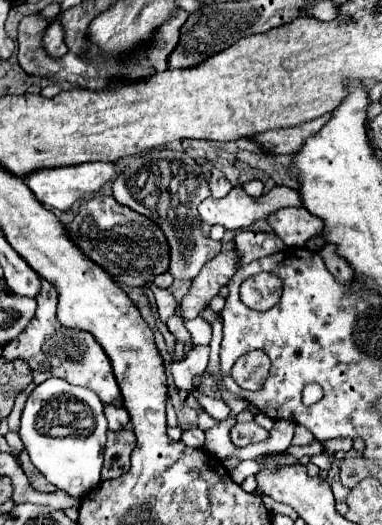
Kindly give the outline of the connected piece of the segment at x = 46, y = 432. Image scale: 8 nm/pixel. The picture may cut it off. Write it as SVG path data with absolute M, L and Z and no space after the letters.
M49 378L29 394L19 428L19 436L33 466L45 476L47 482L77 500L87 496L101 482L99 474L103 464L105 434L107 420L103 416L103 402L99 396L87 388L73 386L63 378Z

